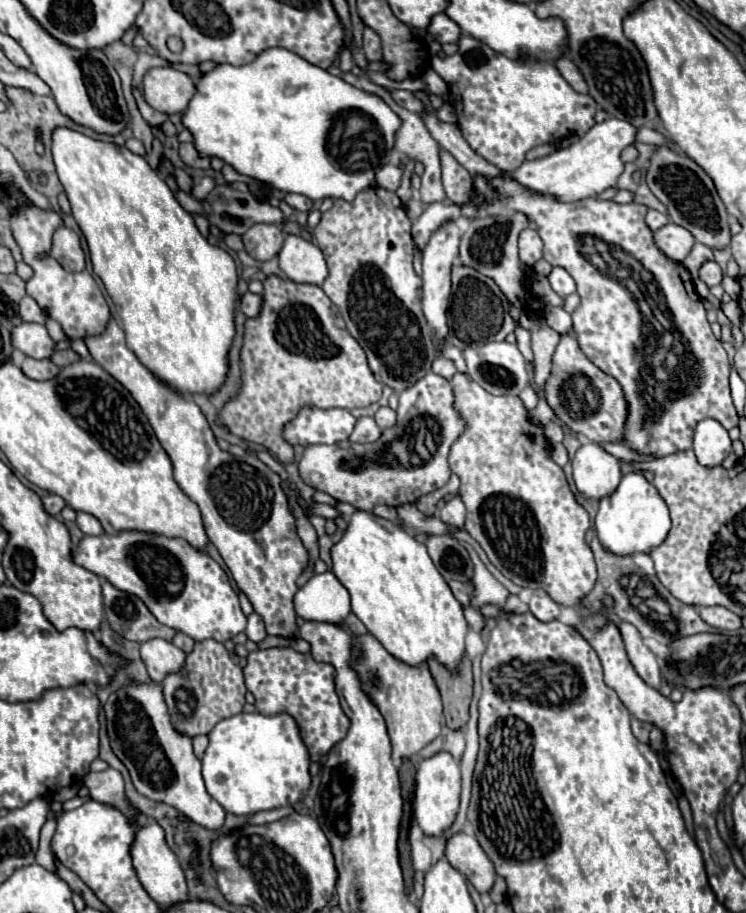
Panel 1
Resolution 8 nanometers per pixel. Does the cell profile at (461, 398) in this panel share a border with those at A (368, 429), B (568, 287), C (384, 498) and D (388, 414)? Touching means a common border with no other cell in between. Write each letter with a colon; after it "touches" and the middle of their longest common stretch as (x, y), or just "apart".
A: apart
B: apart
C: touches (462, 431)
D: apart

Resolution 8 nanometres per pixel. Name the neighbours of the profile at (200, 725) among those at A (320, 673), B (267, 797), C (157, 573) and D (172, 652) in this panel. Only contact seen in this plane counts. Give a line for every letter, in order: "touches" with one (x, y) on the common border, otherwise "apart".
A: touches (244, 679)
B: touches (222, 719)
C: touches (211, 639)
D: touches (176, 672)

